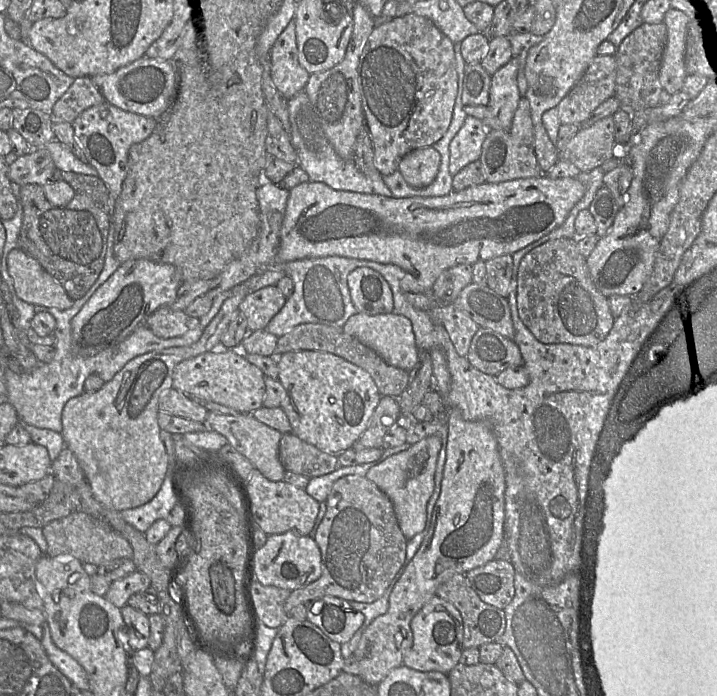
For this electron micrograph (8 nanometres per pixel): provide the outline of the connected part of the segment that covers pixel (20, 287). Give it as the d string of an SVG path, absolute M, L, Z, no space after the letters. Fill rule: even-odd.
M20 248L8 253L7 267L16 294L23 301L59 310L72 307L74 300L67 295L61 284Z

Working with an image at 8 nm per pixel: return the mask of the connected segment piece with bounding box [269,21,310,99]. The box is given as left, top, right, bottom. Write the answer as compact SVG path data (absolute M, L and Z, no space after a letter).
M294 21L286 26L274 42L269 61L272 81L286 99L305 89L310 74L298 62Z

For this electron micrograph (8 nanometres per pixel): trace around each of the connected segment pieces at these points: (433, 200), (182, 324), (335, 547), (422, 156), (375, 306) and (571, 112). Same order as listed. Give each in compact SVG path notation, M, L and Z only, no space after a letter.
M546 175L514 179L500 183L485 182L477 186L468 187L461 191L452 191L445 196L414 196L407 198L394 198L376 194L334 190L324 183L307 181L300 183L289 191L289 197L280 230L280 242L275 262L286 263L304 258L340 256L370 260L382 264L394 264L404 271L414 275L418 282L426 289L433 290L433 285L438 276L450 267L460 264L473 265L477 261L485 262L501 255L512 255L513 253L525 248L527 245L549 234L564 223L572 208L583 198L584 194L585 186L576 177L549 178Z
M163 306L150 314L145 325L160 338L168 339L183 336L199 326L199 318L188 316L184 311Z
M347 475L336 480L325 503L325 515L313 538L321 552L322 573L316 581L290 592L284 602L284 611L288 616L295 606L308 604L325 596L372 603L383 595L405 560L407 539L399 527L393 505L390 499L365 476Z
M422 147L406 154L398 165L398 171L410 186L424 188L435 180L440 163L441 156L436 149Z
M358 267L347 276L352 303L367 315L393 313L394 302L390 285L370 267Z
M597 54L582 77L558 104L561 124L584 124L593 111L614 96L616 59Z

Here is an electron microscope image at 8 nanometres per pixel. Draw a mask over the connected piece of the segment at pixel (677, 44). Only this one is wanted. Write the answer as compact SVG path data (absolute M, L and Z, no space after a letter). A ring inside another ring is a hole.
M670 8L663 22L667 40L660 66L660 83L673 95L682 89L687 76L685 54L691 20L683 11Z

